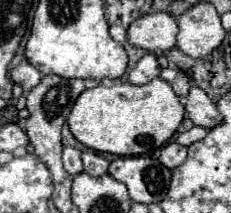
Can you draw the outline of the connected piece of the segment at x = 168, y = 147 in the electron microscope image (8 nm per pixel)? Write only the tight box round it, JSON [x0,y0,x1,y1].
[160,143,186,169]

